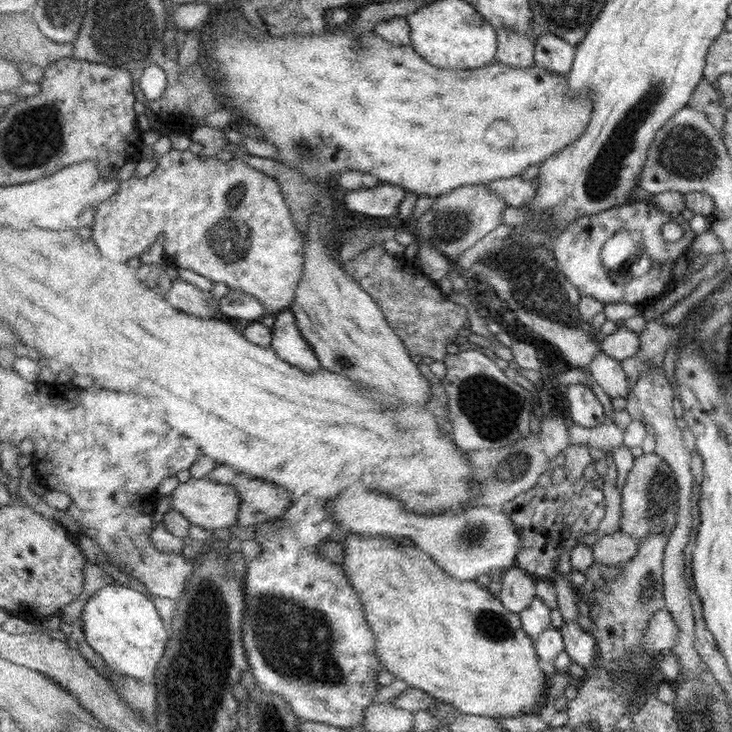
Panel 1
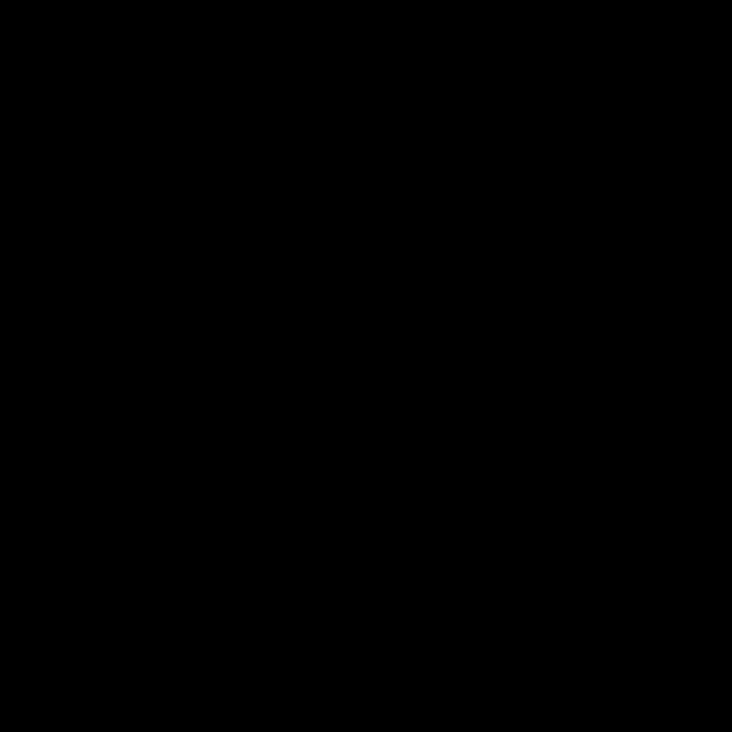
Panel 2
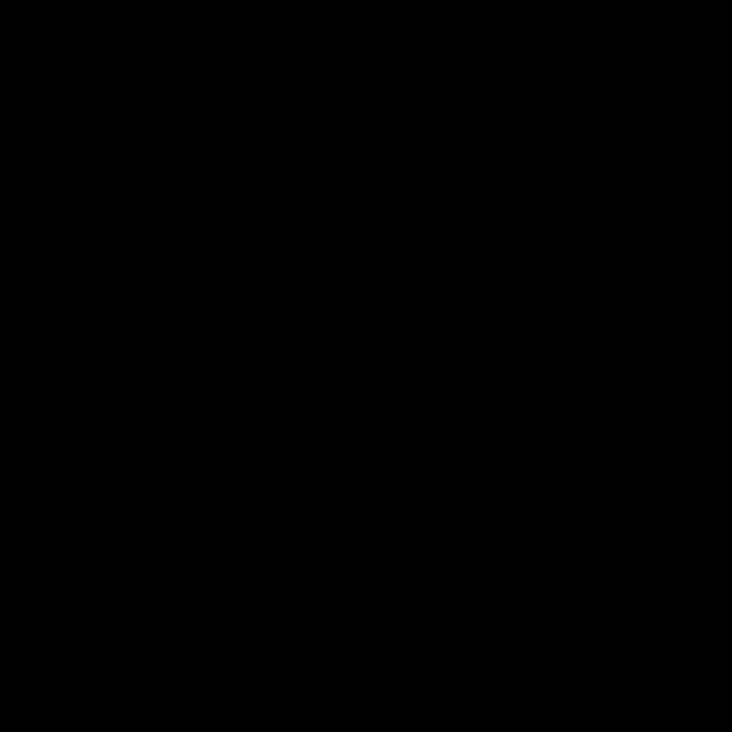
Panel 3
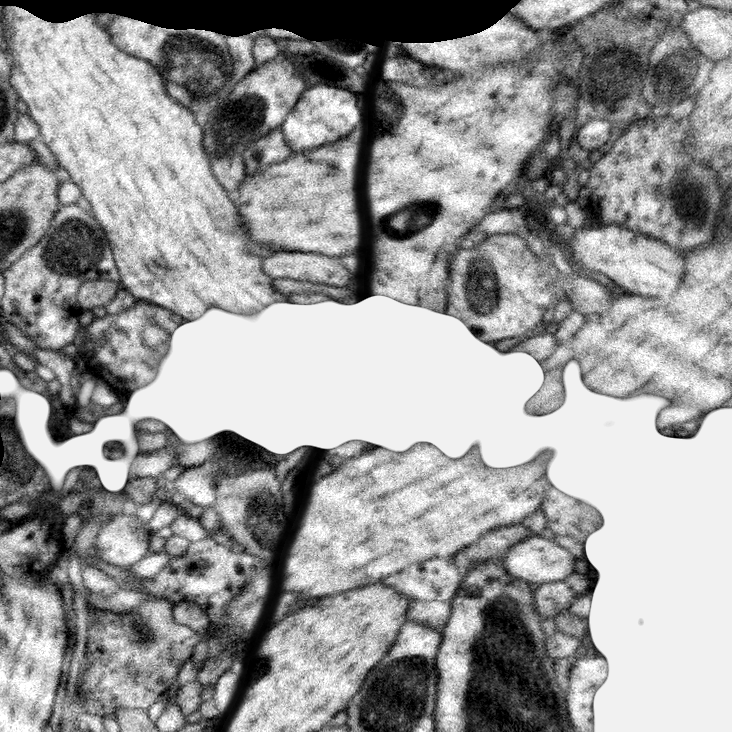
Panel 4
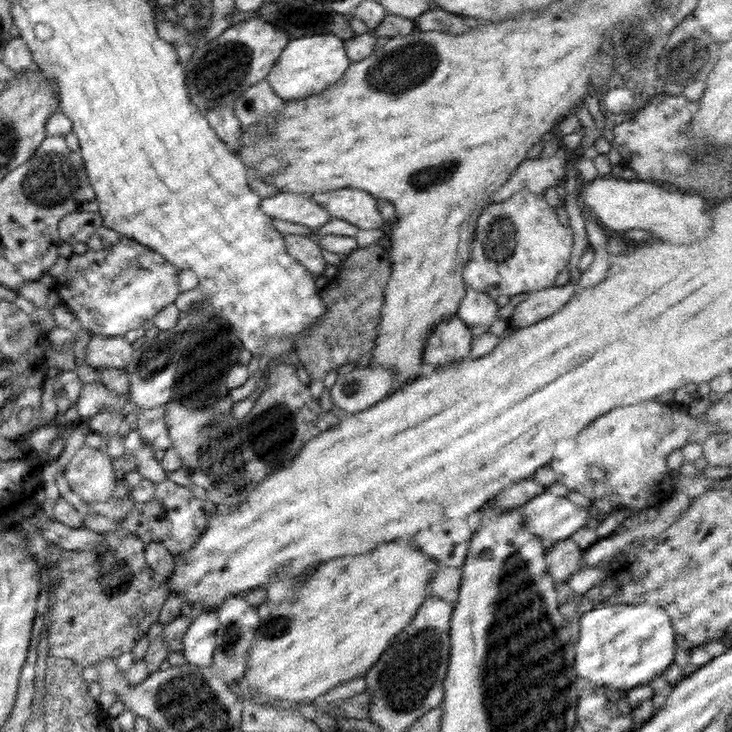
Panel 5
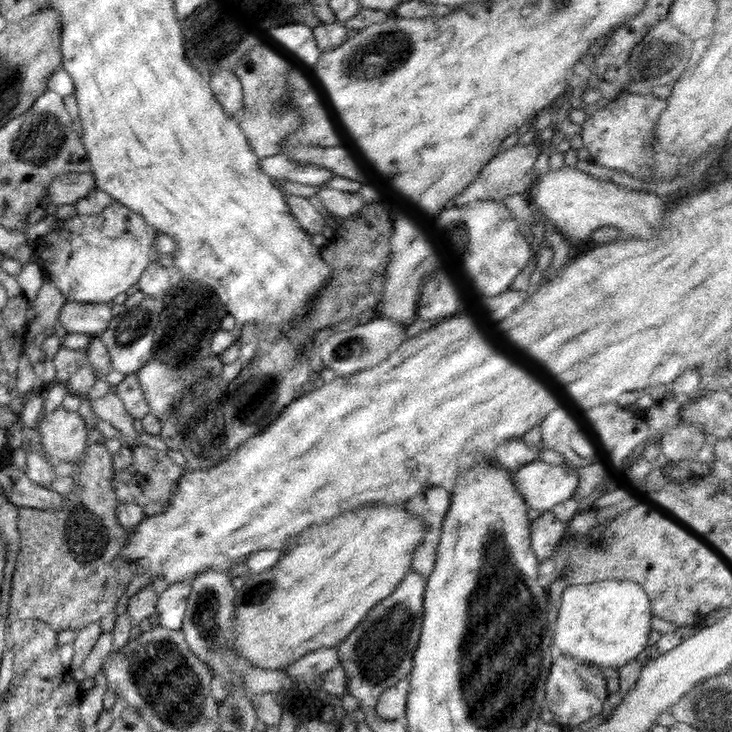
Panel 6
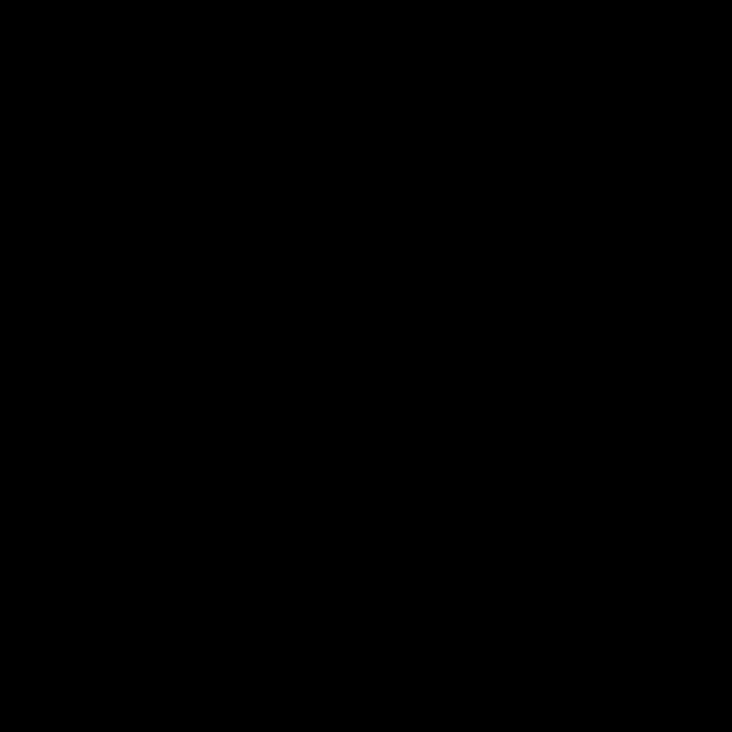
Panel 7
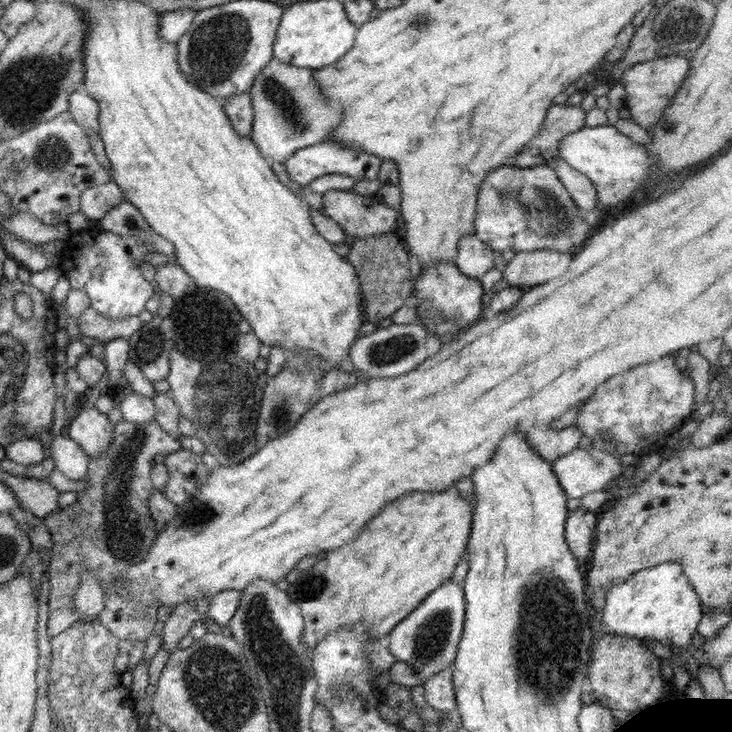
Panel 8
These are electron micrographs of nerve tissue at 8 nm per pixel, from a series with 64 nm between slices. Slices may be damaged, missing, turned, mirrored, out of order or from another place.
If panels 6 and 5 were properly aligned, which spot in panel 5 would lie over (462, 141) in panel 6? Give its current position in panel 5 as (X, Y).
(494, 145)

